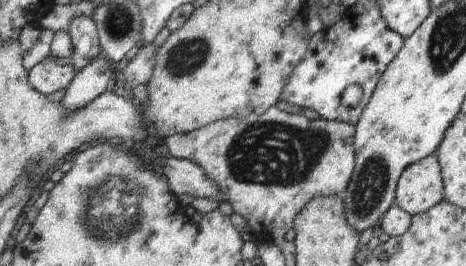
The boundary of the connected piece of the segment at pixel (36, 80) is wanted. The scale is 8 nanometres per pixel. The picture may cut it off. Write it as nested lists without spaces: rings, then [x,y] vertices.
[[[51,55],[27,72],[29,84],[43,96],[50,96],[57,90],[67,88],[75,75],[71,63],[57,64]]]

